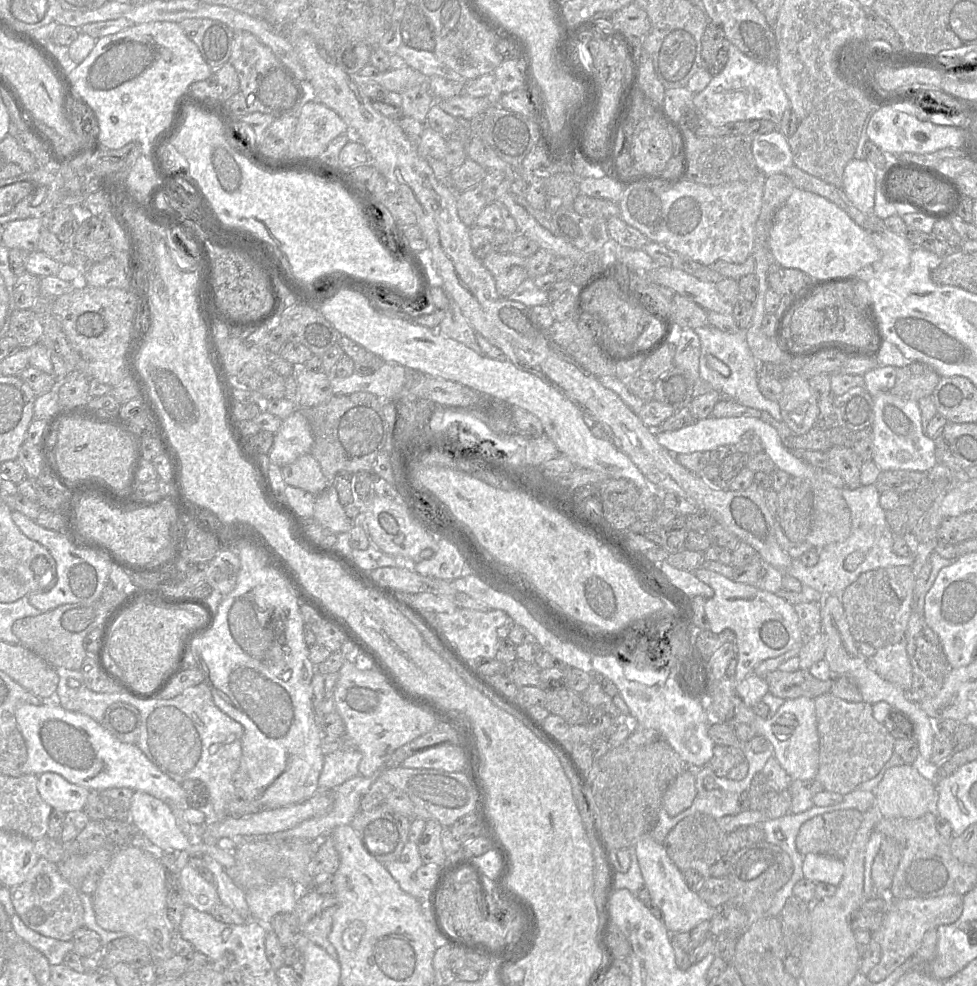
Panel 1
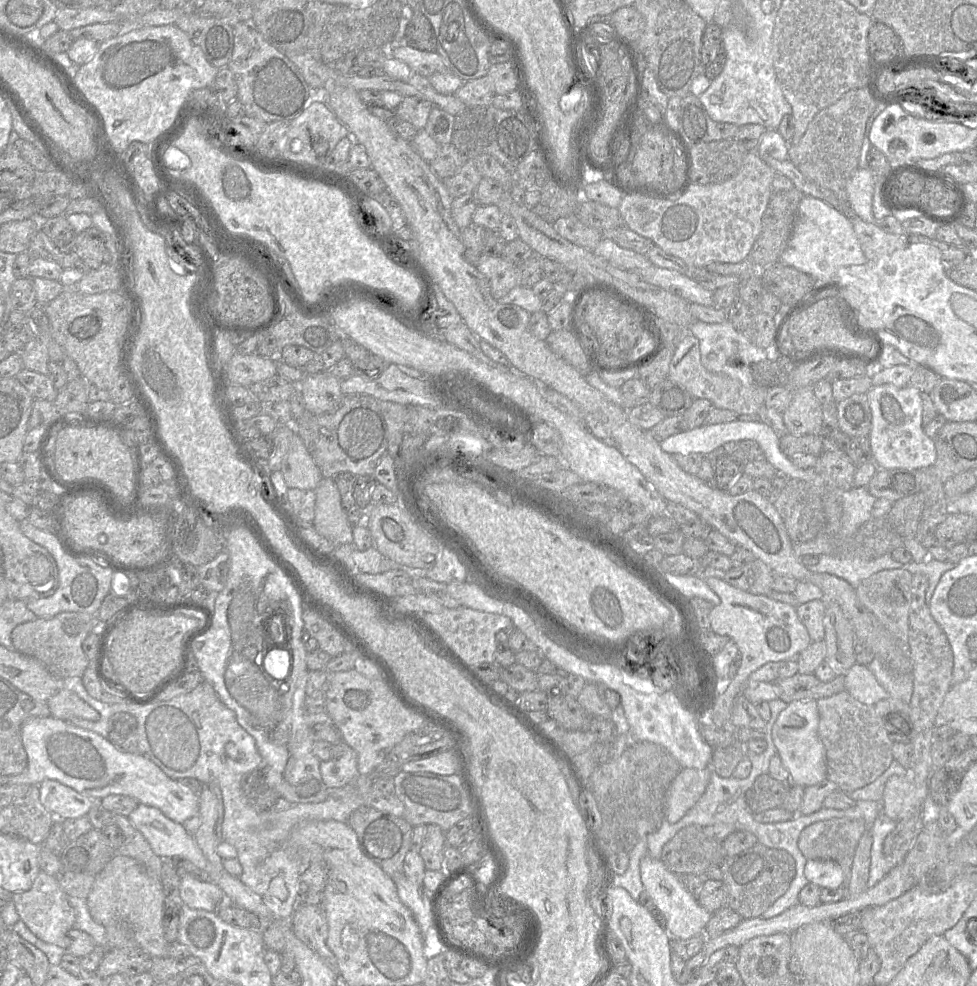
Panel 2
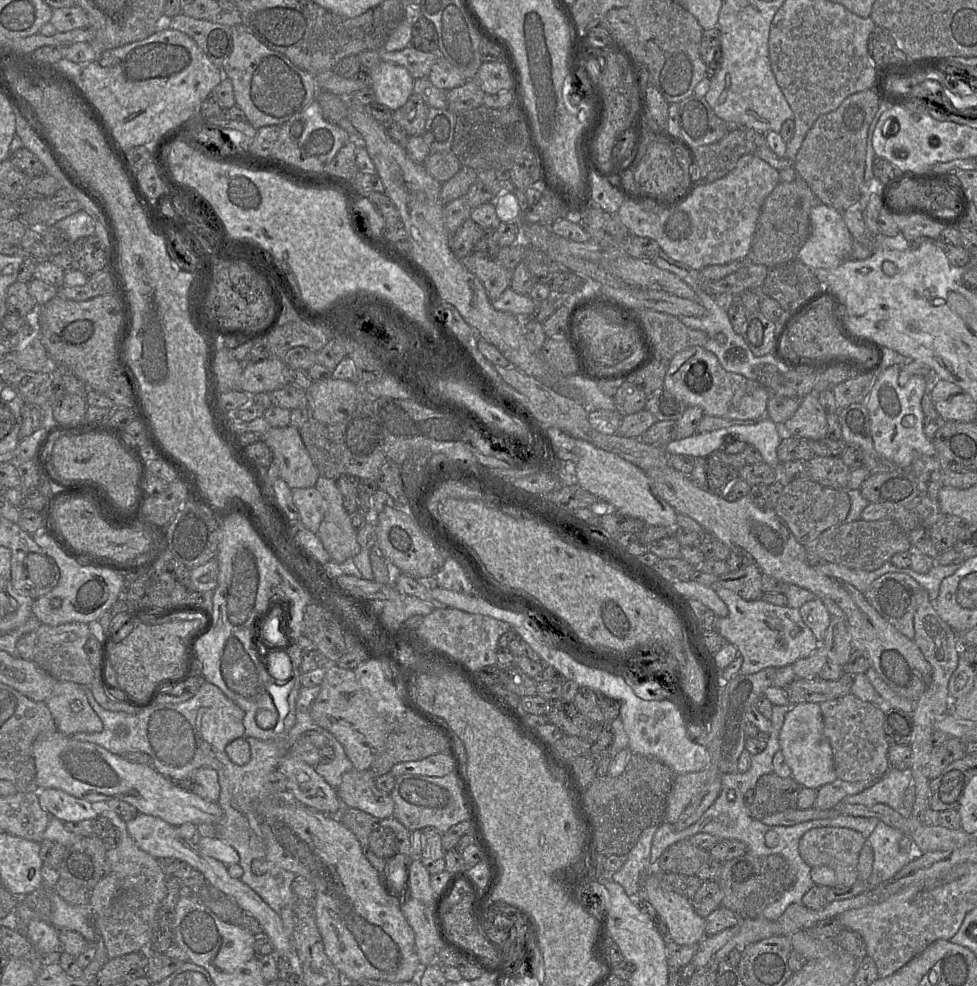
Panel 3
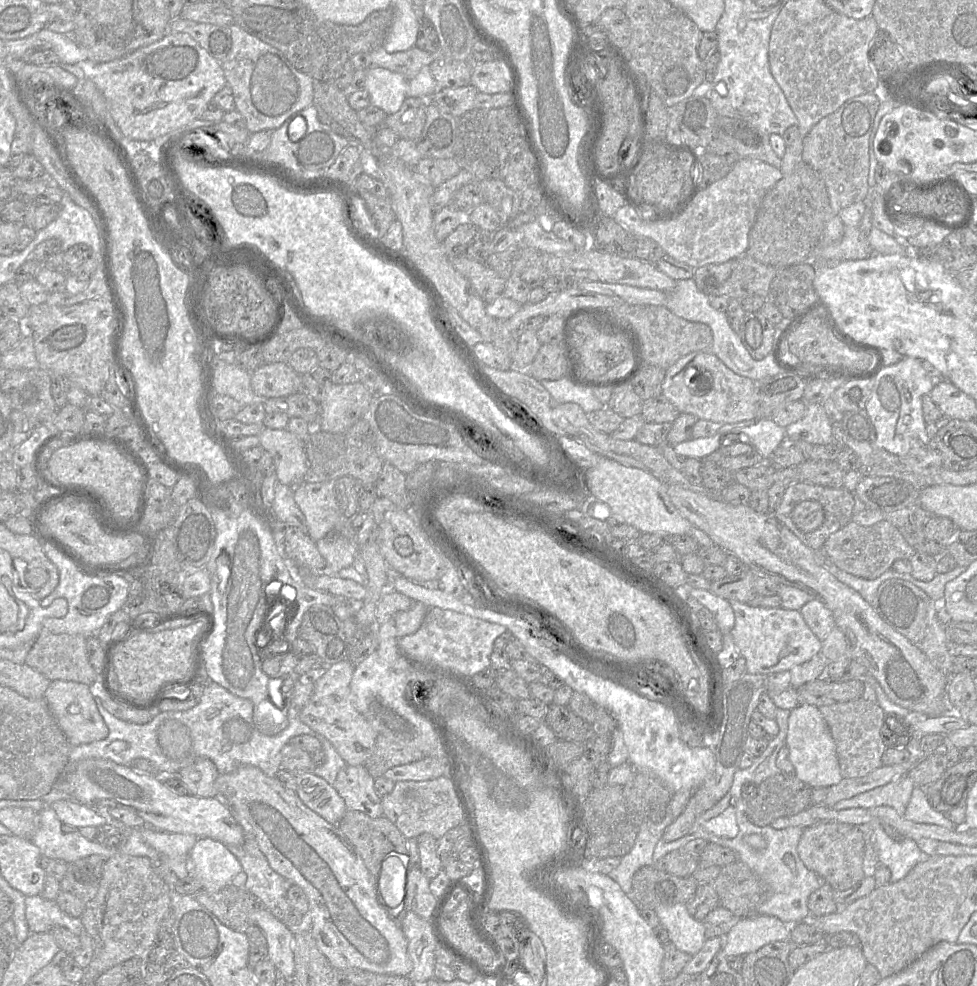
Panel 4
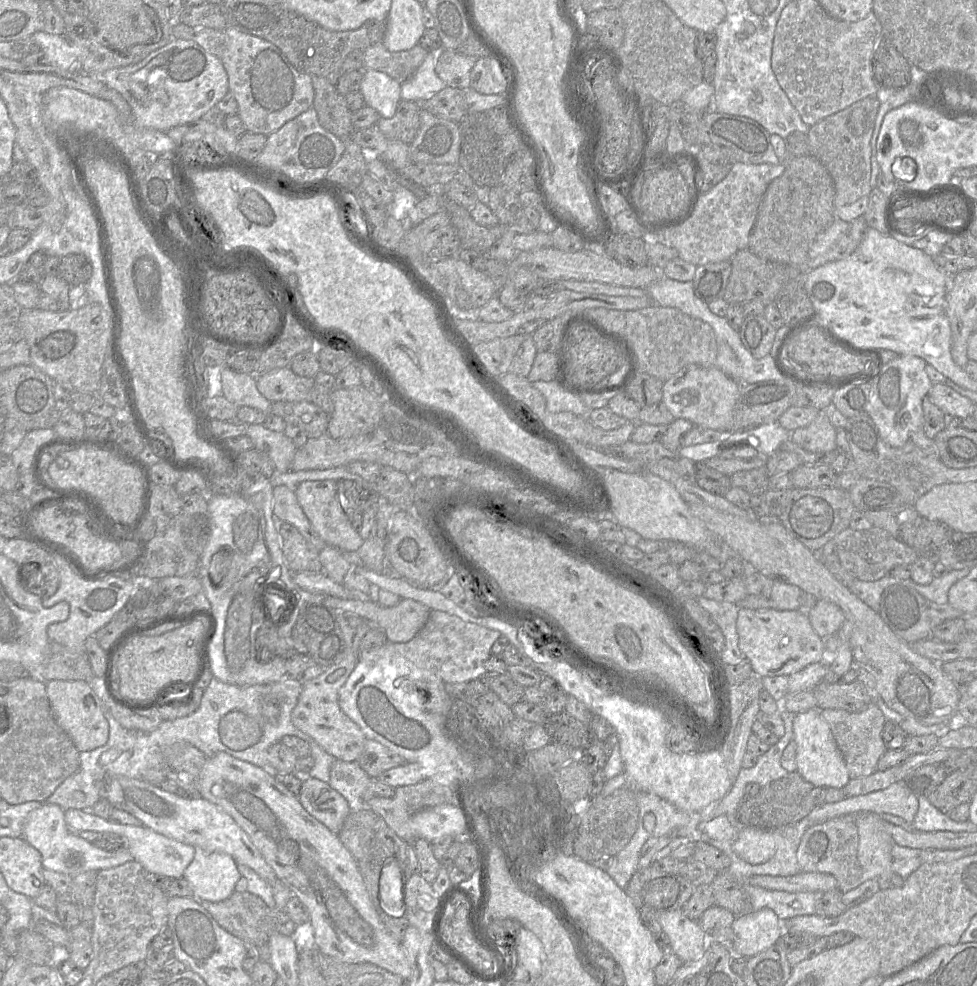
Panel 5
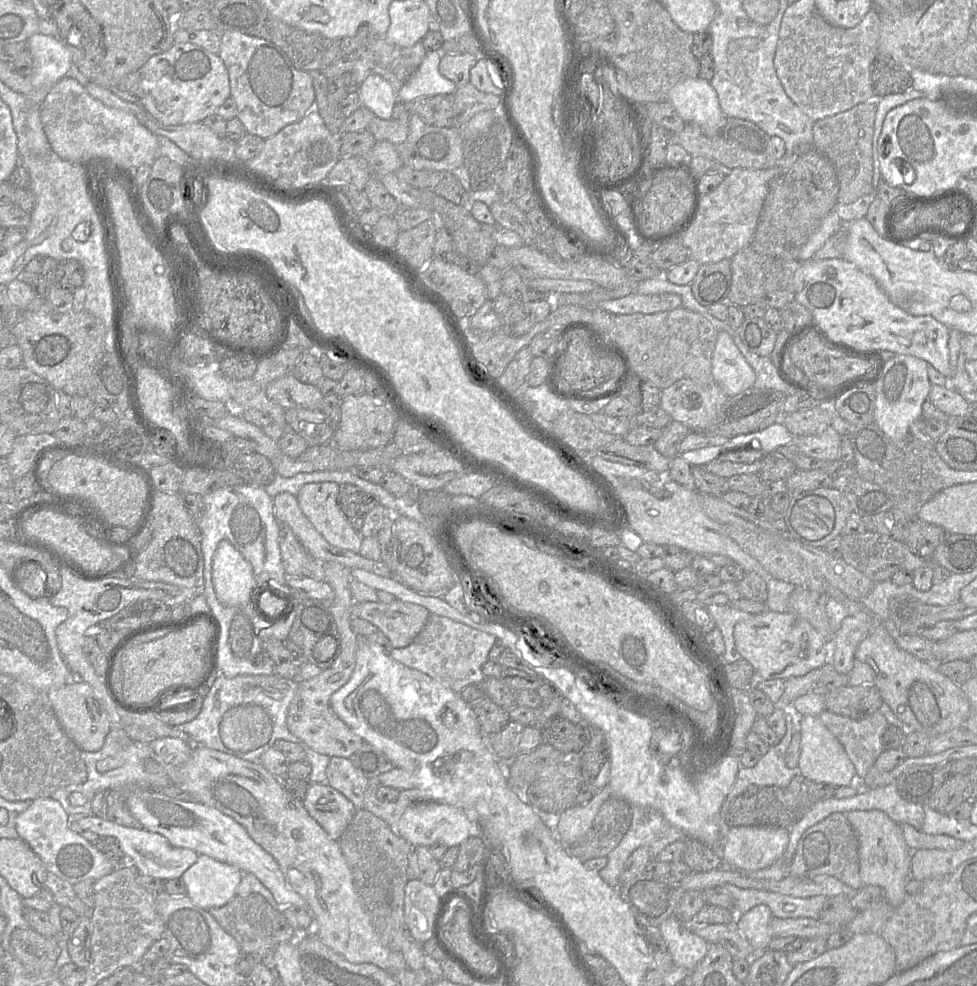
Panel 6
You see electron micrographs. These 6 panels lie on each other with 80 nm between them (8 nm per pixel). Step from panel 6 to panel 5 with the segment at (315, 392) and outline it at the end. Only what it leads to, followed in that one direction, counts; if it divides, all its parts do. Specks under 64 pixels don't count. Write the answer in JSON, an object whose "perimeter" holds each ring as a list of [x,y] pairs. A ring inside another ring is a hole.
{"perimeter":[[[290,367],[275,368],[256,378],[259,392],[269,401],[310,401],[313,378],[295,374]]]}

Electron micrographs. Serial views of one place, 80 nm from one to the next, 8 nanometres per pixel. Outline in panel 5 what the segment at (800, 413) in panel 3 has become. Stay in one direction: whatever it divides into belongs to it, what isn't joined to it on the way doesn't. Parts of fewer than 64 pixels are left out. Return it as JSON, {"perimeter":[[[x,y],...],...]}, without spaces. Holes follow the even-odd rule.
{"perimeter":[[[819,411],[808,426],[790,432],[790,440],[809,452],[830,452],[836,449],[836,428],[826,413]]]}

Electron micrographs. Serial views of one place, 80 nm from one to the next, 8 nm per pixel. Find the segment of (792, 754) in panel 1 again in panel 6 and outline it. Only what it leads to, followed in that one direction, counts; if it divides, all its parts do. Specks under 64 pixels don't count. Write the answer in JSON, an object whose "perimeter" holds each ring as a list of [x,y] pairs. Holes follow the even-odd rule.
{"perimeter":[[[819,716],[800,717],[801,753],[798,761],[799,772],[809,780],[827,783],[836,787],[850,786],[858,782],[856,770],[837,737],[823,724]]]}

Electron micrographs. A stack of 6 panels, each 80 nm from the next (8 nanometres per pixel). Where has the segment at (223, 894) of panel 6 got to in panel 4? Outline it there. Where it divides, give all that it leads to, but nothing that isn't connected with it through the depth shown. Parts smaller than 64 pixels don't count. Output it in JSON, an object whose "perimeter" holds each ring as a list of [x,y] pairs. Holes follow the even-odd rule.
{"perimeter":[[[198,838],[188,855],[190,873],[200,882],[203,890],[217,892],[231,884],[232,879],[242,871],[238,859],[226,845],[212,838]]]}

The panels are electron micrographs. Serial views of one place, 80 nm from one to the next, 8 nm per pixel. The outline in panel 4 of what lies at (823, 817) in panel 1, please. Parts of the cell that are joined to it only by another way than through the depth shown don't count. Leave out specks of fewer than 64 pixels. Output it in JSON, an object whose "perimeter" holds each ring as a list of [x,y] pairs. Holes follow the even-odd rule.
{"perimeter":[[[818,823],[804,828],[797,851],[805,866],[830,884],[834,890],[847,890],[867,874],[864,854],[867,838],[855,825],[847,823]]]}

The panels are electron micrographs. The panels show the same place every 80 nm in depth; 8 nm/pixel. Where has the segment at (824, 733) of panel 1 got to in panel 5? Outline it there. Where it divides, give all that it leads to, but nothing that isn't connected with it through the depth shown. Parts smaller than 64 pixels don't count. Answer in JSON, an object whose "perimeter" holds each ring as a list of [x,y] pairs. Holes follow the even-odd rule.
{"perimeter":[[[872,701],[860,712],[842,709],[820,710],[823,719],[829,724],[834,739],[845,760],[851,779],[869,776],[877,770],[880,757],[886,751],[882,730],[886,718],[882,710]]]}

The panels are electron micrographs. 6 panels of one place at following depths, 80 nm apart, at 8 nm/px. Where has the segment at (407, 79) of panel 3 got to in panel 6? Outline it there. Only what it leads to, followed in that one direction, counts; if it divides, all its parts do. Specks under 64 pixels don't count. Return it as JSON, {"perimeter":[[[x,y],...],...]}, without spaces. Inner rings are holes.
{"perimeter":[[[378,74],[369,75],[358,87],[362,106],[373,112],[375,117],[387,120],[392,116],[397,102],[391,84]]]}

